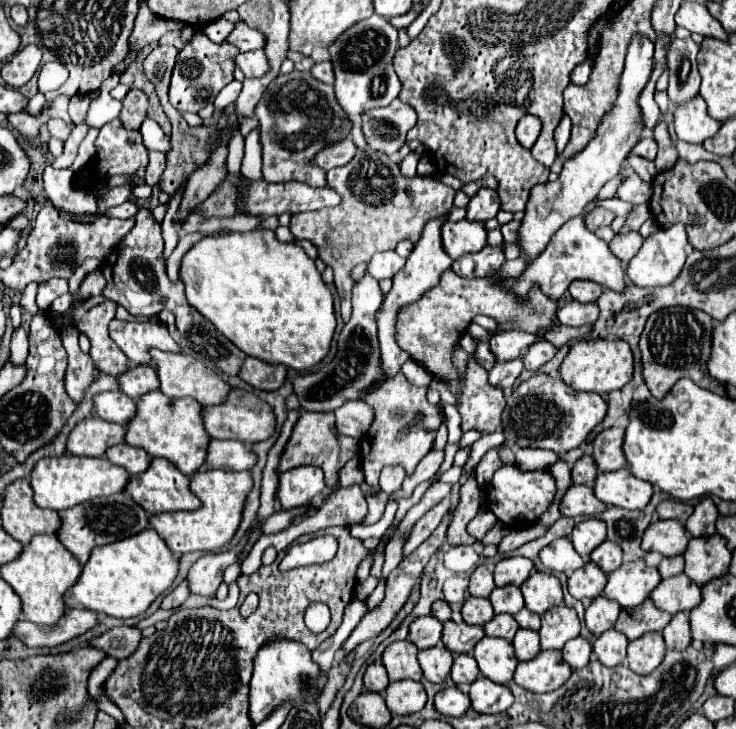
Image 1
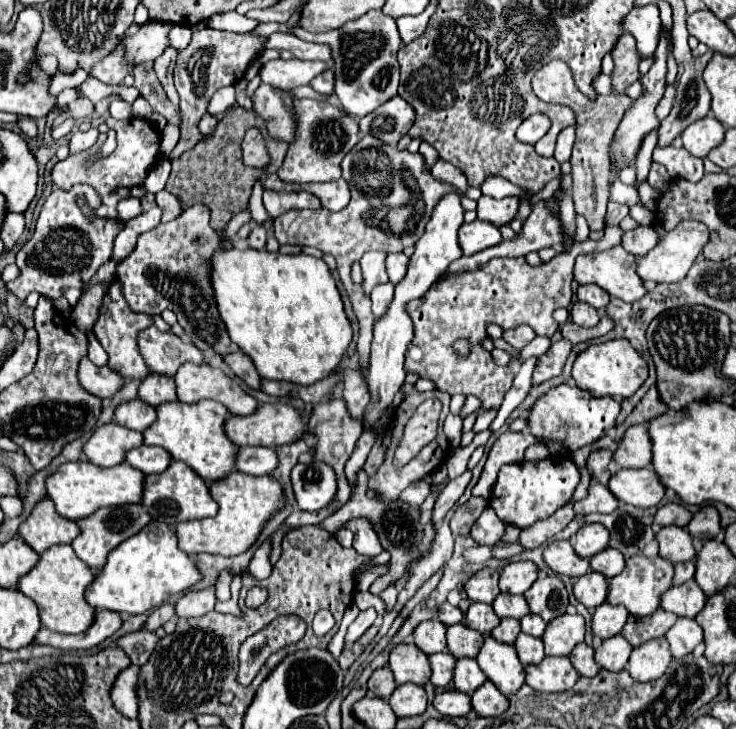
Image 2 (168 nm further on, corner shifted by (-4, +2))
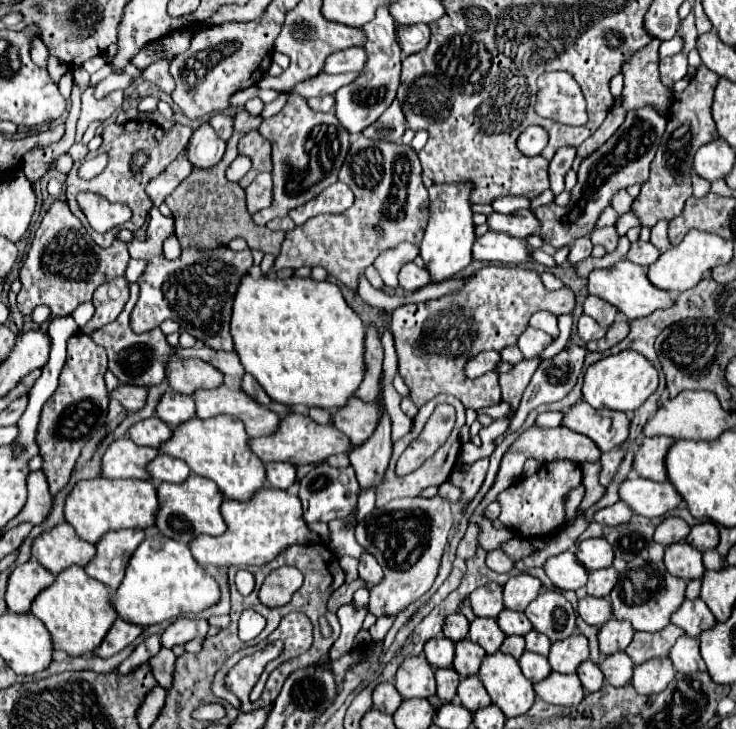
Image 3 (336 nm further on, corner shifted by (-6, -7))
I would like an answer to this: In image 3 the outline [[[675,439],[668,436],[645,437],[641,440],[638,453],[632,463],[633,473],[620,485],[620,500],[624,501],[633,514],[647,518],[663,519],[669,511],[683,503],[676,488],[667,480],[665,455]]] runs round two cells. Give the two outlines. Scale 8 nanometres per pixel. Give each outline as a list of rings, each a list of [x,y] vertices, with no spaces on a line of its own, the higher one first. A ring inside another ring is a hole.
[[[643,436],[632,463],[634,475],[650,481],[667,481],[665,455],[674,440],[668,436]]]
[[[630,475],[619,487],[620,500],[624,501],[633,514],[647,518],[663,519],[669,511],[683,503],[682,497],[670,481],[650,481]]]

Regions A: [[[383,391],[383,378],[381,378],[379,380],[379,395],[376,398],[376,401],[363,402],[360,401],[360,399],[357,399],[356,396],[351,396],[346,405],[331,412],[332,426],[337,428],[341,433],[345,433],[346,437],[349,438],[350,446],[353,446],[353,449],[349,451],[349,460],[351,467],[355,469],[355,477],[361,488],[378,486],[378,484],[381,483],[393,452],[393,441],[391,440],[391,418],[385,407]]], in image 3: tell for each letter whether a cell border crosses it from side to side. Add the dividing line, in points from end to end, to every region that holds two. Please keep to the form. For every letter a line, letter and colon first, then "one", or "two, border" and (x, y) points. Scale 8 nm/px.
A: two, border (376, 401), (379, 418), (374, 429), (368, 438), (357, 446), (353, 446)

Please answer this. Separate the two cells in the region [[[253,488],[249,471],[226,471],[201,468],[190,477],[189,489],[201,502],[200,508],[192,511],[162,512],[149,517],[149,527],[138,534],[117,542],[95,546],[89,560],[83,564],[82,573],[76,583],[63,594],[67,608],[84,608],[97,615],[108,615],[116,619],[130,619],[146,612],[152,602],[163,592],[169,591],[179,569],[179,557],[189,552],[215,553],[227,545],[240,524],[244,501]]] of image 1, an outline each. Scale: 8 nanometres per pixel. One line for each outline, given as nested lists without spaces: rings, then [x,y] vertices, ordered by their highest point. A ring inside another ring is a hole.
[[[201,468],[190,477],[189,489],[192,494],[195,494],[201,502],[200,508],[192,511],[175,511],[162,512],[149,517],[149,527],[156,530],[157,534],[162,537],[162,540],[168,545],[175,557],[179,558],[183,554],[198,551],[203,553],[215,553],[227,545],[235,535],[236,529],[240,524],[244,501],[253,488],[252,477],[249,471],[226,471],[219,469]]]
[[[152,527],[117,542],[95,546],[89,560],[83,564],[82,573],[76,583],[63,594],[67,608],[84,608],[97,615],[108,615],[116,619],[130,619],[146,612],[152,602],[163,592],[169,591],[179,569],[179,559],[173,555],[162,537]]]

